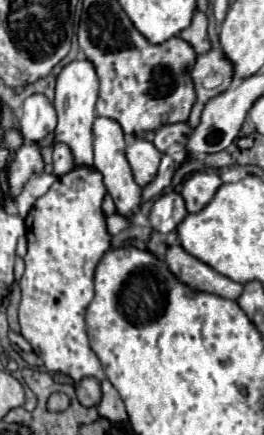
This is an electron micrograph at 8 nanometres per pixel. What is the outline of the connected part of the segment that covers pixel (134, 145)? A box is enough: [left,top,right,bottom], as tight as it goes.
[127,138,161,186]

